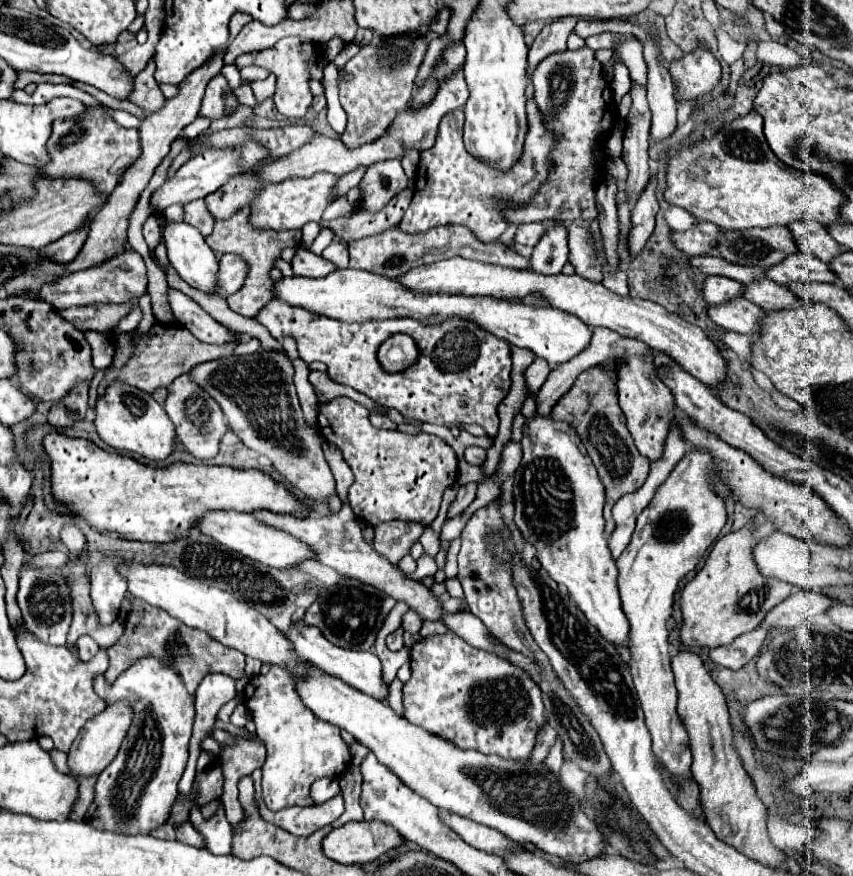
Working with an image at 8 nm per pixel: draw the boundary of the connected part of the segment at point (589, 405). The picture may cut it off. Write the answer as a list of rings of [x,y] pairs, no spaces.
[[[602,365],[590,367],[588,371],[578,375],[574,385],[558,399],[558,403],[552,409],[552,419],[566,421],[570,427],[576,429],[578,437],[582,439],[588,451],[588,457],[592,459],[594,467],[600,473],[600,479],[606,487],[604,517],[606,517],[606,535],[610,537],[616,529],[616,523],[610,513],[612,505],[620,499],[620,495],[636,491],[650,471],[650,461],[634,447],[634,439],[626,427],[626,417],[618,407],[616,379]]]

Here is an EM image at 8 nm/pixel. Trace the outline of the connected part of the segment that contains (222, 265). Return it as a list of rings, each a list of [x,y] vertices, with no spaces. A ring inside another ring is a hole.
[[[232,253],[222,255],[222,259],[218,263],[218,287],[216,287],[216,293],[220,297],[228,297],[234,291],[238,291],[238,287],[242,287],[242,283],[244,283],[246,271],[248,271],[248,267],[238,255],[232,255]]]

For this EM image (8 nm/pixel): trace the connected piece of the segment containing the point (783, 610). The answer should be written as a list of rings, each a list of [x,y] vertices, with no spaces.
[[[794,591],[788,599],[778,603],[764,619],[764,627],[778,627],[778,629],[788,629],[802,625],[806,619],[826,615],[828,609],[832,607],[834,599],[826,597],[822,593],[812,593],[812,591]]]

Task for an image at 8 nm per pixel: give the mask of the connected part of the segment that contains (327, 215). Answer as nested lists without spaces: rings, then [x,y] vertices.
[[[336,199],[334,203],[330,203],[330,207],[324,211],[324,221],[330,221],[330,219],[336,219],[336,217],[344,217],[352,213],[352,205],[346,201],[346,199]]]

